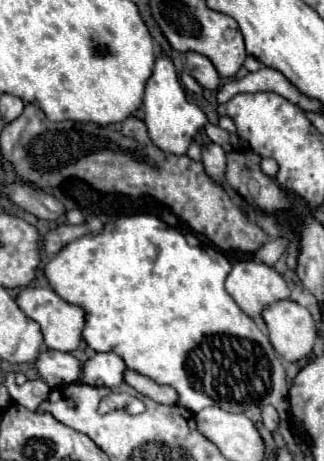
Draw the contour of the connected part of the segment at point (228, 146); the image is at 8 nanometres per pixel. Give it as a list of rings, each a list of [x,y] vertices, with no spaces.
[[[163,55],[155,61],[155,69],[145,85],[145,95],[143,95],[143,111],[145,111],[145,125],[149,129],[149,137],[151,141],[163,149],[165,153],[173,153],[173,155],[183,155],[189,147],[189,143],[193,141],[195,133],[199,131],[199,127],[203,127],[210,141],[217,143],[223,147],[228,153],[235,150],[239,144],[237,134],[230,134],[217,125],[207,122],[205,113],[197,107],[191,105],[185,97],[185,91],[177,79],[175,67],[173,63]]]

